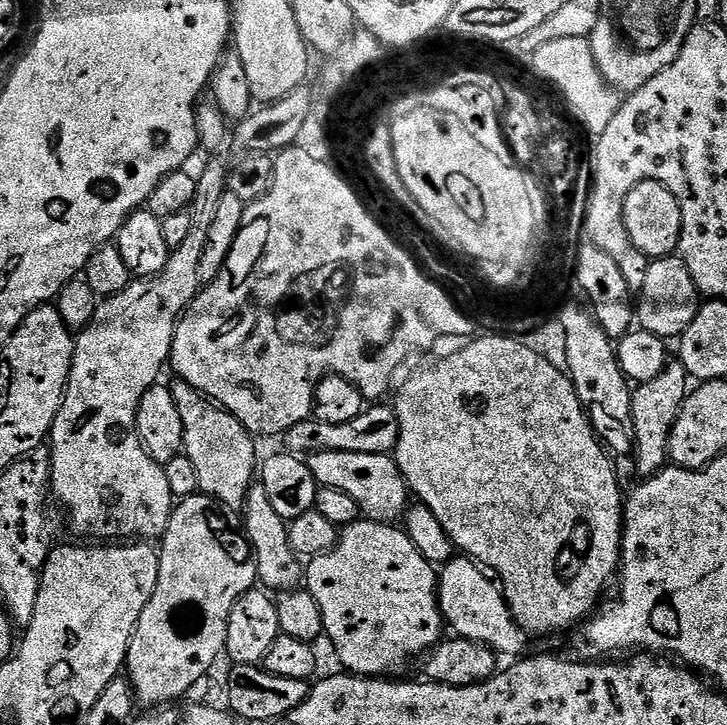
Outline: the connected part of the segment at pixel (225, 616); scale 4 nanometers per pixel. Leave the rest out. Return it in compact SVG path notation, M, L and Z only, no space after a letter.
M188 496L173 507L168 529L159 541L158 586L146 610L142 610L126 661L126 676L132 685L134 699L137 705L144 707L145 704L145 709L175 705L179 696L186 695L215 666L216 659L225 655L226 630L234 602L257 587L256 561L247 535L240 530L235 532L223 515L227 516L212 497Z

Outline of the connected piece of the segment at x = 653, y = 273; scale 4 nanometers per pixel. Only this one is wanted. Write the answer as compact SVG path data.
M679 254L658 258L648 264L646 282L642 282L642 290L638 294L636 318L645 332L661 338L679 338L684 335L690 322L694 322L701 303L702 296L683 258Z

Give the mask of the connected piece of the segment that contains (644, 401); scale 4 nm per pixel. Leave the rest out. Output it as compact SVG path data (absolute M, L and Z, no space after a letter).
M670 362L658 374L658 378L650 378L650 382L636 384L632 393L632 433L636 436L634 445L634 461L641 477L647 478L661 472L669 463L668 443L674 430L674 422L682 410L685 398L690 391L690 377L683 364Z

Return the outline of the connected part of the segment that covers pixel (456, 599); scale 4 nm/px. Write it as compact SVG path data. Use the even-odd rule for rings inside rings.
M453 558L448 561L447 564L443 565L442 571L438 576L438 595L440 597L440 614L444 617L447 627L449 629L453 628L455 635L457 637L466 639L466 640L476 640L480 644L486 645L488 648L491 648L493 652L499 654L501 657L512 656L508 658L516 658L521 655L520 652L524 648L524 640L526 641L526 633L523 632L521 628L516 624L516 620L512 616L512 611L508 608L508 604L504 601L504 593L500 591L499 587L495 583L492 584L487 580L489 577L486 575L485 569L481 565L477 564L475 560L471 558Z

